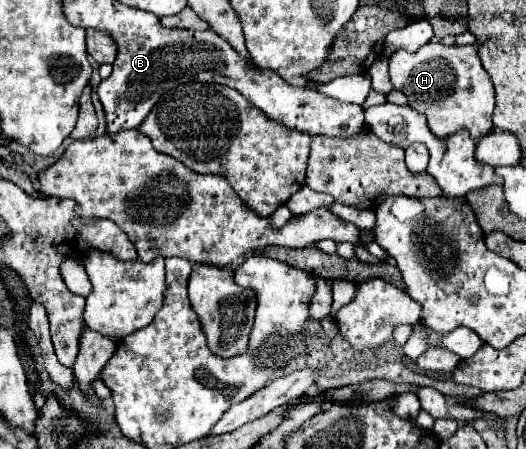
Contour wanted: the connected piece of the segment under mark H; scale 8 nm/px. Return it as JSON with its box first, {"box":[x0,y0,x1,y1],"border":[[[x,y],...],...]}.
{"box":[389,43,495,141],"border":[[[427,43],[413,55],[395,51],[389,59],[389,81],[393,89],[407,95],[411,109],[427,117],[429,129],[437,139],[445,141],[461,129],[467,129],[475,141],[493,133],[491,115],[495,107],[495,89],[489,73],[479,61],[477,47]]]}

